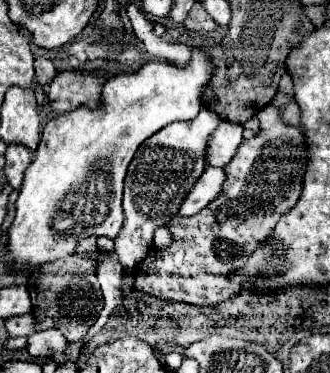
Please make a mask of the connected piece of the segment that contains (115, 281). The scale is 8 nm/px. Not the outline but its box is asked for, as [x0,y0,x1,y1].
[86,252,124,339]

